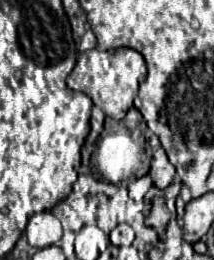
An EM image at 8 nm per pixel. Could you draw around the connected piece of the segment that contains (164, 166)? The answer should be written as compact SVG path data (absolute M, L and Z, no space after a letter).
M163 148L155 150L153 160L151 160L151 170L149 170L149 176L153 178L153 184L163 190L173 182L173 174L175 174L175 166L167 160L165 150Z

